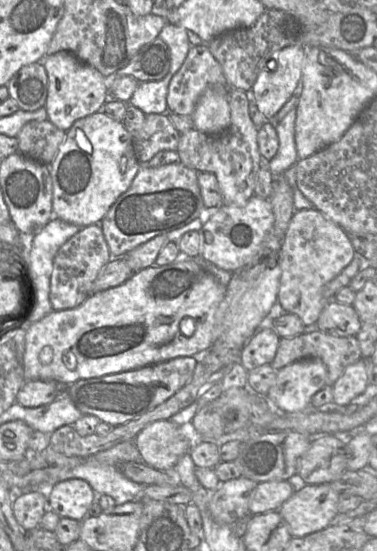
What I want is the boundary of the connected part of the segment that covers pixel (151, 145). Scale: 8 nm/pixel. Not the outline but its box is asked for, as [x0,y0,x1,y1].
[132,113,180,164]

